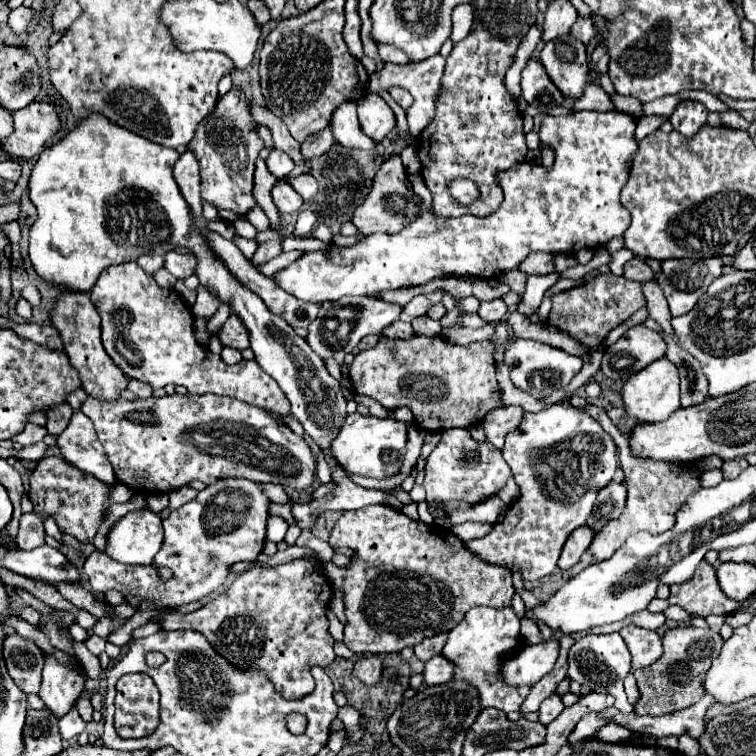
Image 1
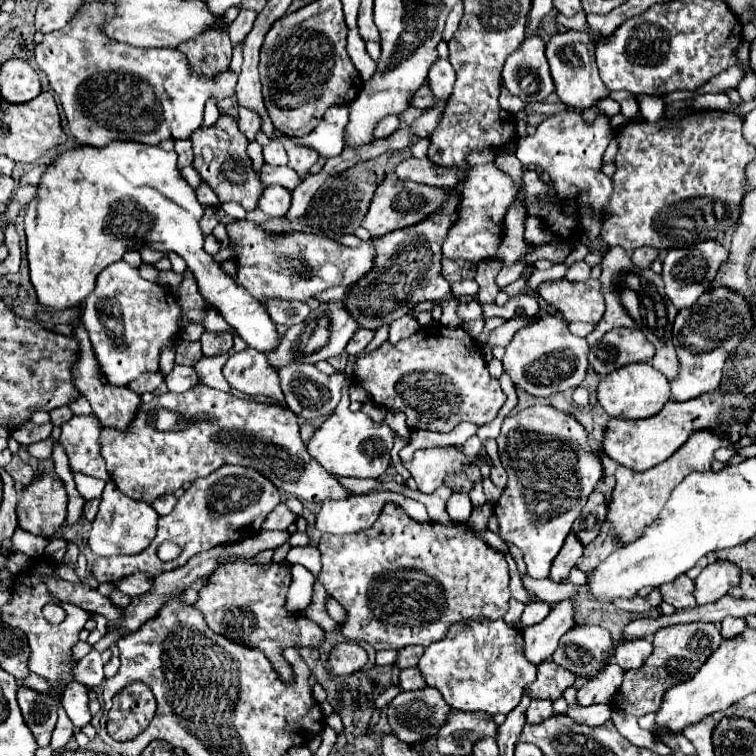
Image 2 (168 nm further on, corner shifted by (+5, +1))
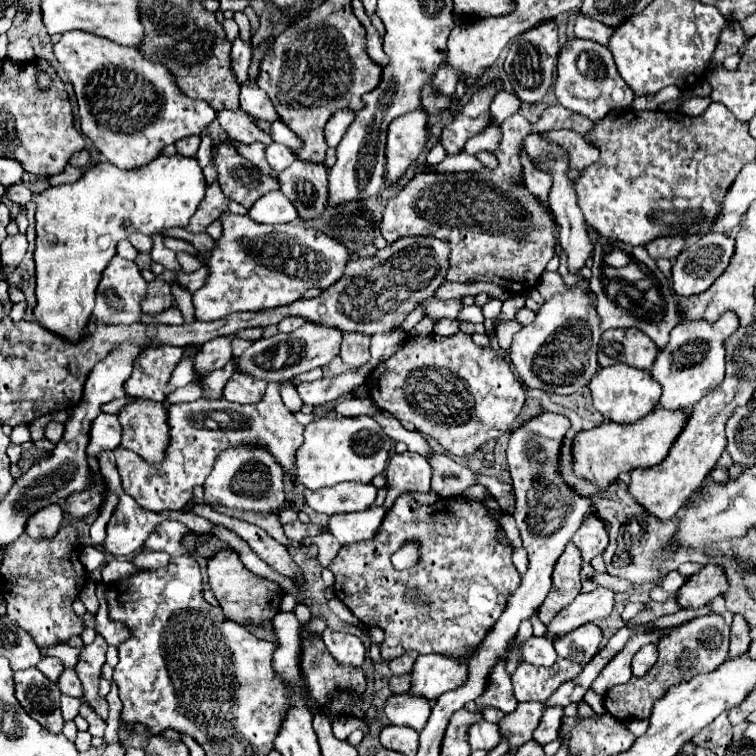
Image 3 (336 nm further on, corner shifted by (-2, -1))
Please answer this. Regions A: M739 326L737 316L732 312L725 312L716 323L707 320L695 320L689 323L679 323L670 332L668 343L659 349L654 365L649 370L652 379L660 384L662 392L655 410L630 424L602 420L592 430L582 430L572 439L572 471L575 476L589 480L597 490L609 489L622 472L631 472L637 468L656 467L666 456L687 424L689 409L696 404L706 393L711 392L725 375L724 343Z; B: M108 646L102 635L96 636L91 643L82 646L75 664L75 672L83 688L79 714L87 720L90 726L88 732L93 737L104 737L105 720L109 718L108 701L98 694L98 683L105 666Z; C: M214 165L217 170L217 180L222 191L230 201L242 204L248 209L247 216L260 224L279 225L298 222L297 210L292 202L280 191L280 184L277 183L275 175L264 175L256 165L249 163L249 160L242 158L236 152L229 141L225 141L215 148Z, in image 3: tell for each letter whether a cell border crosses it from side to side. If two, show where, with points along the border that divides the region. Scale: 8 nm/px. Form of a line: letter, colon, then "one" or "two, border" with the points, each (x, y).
A: two, border (657, 407), (664, 407), (669, 410), (686, 409), (688, 411)
B: two, border (82, 699), (93, 709), (104, 720)
C: two, border (279, 189), (268, 191), (248, 209)

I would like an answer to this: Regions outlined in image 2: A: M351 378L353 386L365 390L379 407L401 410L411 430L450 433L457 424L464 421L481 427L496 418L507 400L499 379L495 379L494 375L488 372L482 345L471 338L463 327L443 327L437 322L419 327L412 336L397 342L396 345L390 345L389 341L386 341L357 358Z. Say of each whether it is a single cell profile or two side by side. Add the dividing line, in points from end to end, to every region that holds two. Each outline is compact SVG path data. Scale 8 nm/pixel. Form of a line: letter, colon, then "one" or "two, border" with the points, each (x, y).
A: one

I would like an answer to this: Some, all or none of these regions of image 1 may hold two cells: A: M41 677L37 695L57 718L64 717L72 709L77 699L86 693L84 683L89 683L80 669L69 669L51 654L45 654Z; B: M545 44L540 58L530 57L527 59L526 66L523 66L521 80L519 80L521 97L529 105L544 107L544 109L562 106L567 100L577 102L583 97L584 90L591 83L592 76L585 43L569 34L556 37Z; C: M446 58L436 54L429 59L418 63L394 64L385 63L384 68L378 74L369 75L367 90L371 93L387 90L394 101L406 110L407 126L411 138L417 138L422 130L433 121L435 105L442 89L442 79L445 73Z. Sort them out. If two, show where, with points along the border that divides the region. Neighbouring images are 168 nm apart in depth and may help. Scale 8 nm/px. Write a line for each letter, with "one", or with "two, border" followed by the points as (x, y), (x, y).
A: one
B: two, border (539, 59), (549, 79), (566, 100)
C: two, border (388, 91), (395, 85), (404, 87), (413, 97), (413, 102), (407, 110)

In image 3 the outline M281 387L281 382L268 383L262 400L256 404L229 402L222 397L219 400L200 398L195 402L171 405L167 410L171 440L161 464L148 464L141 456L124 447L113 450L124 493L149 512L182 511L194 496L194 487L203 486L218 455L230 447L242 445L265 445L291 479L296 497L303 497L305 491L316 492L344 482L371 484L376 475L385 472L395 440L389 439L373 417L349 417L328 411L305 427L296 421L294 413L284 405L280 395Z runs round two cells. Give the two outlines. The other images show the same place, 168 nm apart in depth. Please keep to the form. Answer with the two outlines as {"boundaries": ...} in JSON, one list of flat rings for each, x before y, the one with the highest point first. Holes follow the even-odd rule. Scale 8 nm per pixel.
{"boundaries":[[[281,382,268,383,267,391,262,400,256,402,256,404,229,402,222,397,219,400,200,398,195,402,171,405,167,410,171,440,169,440,169,445,165,449,165,458,161,461,161,464,148,464,148,462,142,460,141,456,124,447,113,450,124,493,131,496,140,507,149,512,182,511,186,503,194,496,192,491,194,487,203,486,206,478,212,472,212,467,218,455,230,447,242,445,265,445,276,461,280,463,280,467,292,479,294,458,297,448,303,444,305,426,299,424,294,418,294,413,284,405,280,395,281,387]],[[333,411,317,416,305,427,303,444,295,454,291,479,295,496,344,482,371,484,376,475,385,472,394,443,371,416,349,417]]]}

